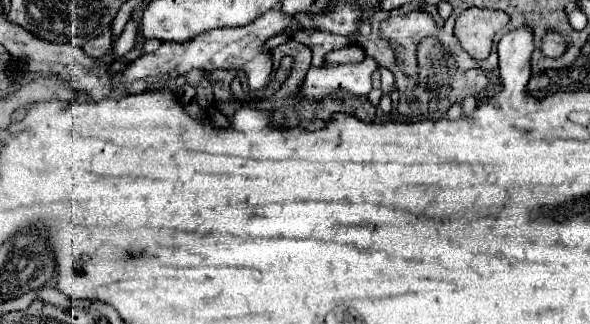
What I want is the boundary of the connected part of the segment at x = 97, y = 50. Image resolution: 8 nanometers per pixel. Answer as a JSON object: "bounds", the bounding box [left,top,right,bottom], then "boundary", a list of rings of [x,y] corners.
{"bounds":[83,26,113,58],"boundary":[[[107,26],[99,38],[89,40],[83,48],[85,48],[85,50],[87,50],[87,54],[89,54],[89,56],[93,56],[93,58],[103,58],[103,56],[107,56],[107,54],[111,52],[111,48],[113,48],[111,26]]]}

